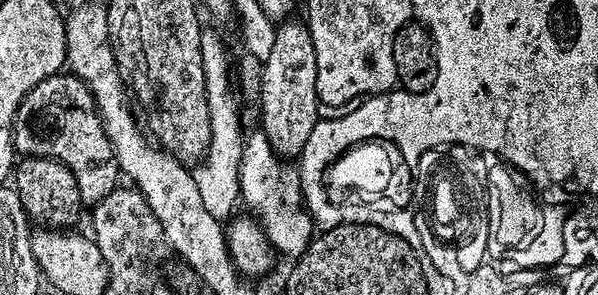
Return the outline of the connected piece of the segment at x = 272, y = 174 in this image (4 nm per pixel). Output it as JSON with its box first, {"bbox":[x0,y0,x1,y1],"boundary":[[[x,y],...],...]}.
{"bbox":[239,131,313,259],"boundary":[[[255,131],[252,137],[250,134],[243,142],[243,154],[239,164],[239,196],[242,204],[244,206],[247,204],[251,208],[248,209],[250,216],[258,221],[267,235],[267,240],[282,256],[284,253],[285,256],[291,257],[290,259],[298,259],[303,253],[307,252],[313,240],[313,232],[311,233],[313,222],[311,214],[307,211],[307,206],[303,203],[299,170],[294,164],[288,163],[273,151],[269,139],[262,131]]]}

